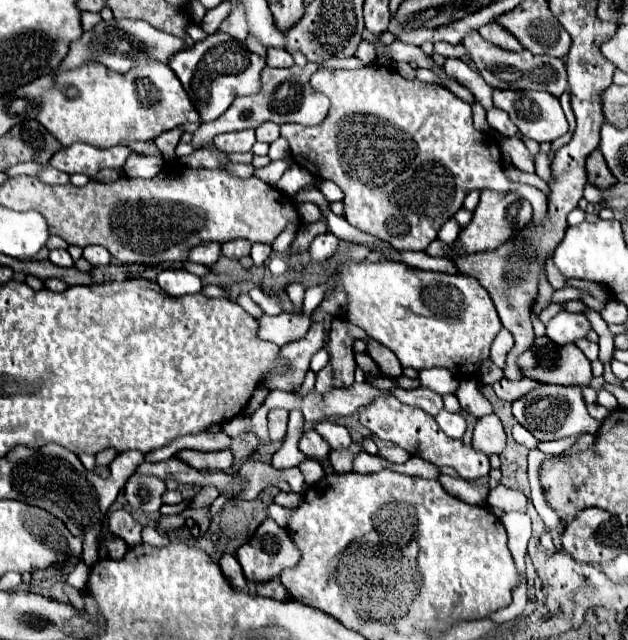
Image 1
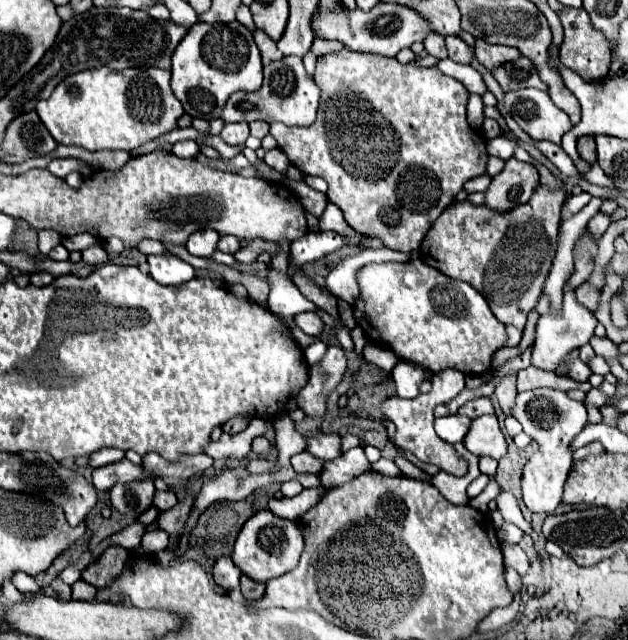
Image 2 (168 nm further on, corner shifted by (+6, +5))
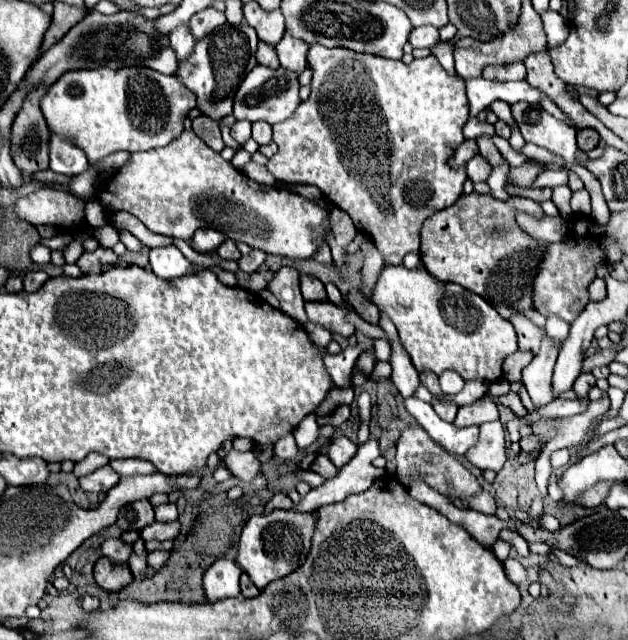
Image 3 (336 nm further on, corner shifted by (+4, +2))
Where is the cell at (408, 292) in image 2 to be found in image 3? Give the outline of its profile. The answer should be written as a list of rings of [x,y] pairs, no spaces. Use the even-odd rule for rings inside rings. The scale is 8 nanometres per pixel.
[[[402,264],[386,266],[378,276],[372,300],[394,322],[394,326],[400,334],[400,342],[420,374],[434,372],[436,376],[440,376],[444,370],[454,370],[464,380],[494,382],[494,380],[502,378],[504,358],[518,350],[516,330],[510,324],[510,320],[504,320],[482,296],[478,296],[458,284],[440,282],[440,280],[432,278],[432,274],[426,270],[408,270]]]

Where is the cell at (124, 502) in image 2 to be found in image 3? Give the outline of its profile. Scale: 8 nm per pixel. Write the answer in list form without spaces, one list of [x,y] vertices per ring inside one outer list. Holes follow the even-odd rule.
[[[138,500],[120,510],[116,526],[120,526],[124,532],[126,530],[140,532],[144,526],[148,526],[152,522],[154,522],[154,508],[150,506],[148,500]]]

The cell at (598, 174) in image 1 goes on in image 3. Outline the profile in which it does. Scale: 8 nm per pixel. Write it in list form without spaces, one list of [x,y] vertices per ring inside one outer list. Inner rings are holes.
[[[584,128],[584,130],[578,130],[578,148],[588,152],[592,148],[596,148],[600,144],[600,136],[596,130],[592,128]]]

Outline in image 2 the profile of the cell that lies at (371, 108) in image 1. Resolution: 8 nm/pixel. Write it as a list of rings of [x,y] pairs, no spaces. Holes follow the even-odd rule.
[[[350,49],[340,51],[340,53],[322,55],[318,59],[318,63],[316,63],[314,81],[322,89],[322,99],[320,99],[320,107],[318,107],[318,119],[310,127],[288,127],[288,125],[282,125],[282,123],[272,123],[270,133],[278,141],[278,147],[288,155],[290,163],[294,167],[298,167],[304,175],[318,175],[318,177],[322,177],[328,183],[328,191],[326,191],[328,199],[342,209],[346,223],[354,231],[358,231],[362,235],[380,237],[384,241],[384,245],[388,249],[394,249],[394,251],[412,251],[412,249],[418,249],[422,245],[424,237],[426,237],[424,233],[428,233],[428,227],[454,201],[458,191],[462,191],[462,185],[468,179],[472,179],[472,177],[486,175],[486,163],[488,163],[486,139],[482,137],[482,133],[474,131],[466,123],[466,101],[468,101],[466,89],[462,89],[460,81],[454,81],[452,77],[440,73],[434,67],[422,69],[422,67],[416,67],[412,63],[402,65],[400,61],[390,59],[390,57],[372,55],[372,53],[356,53],[356,51],[350,51]]]

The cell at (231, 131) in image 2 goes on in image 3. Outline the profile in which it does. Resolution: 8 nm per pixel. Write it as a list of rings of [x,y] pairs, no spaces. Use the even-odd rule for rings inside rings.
[[[244,120],[244,122],[236,122],[232,126],[232,138],[242,146],[248,138],[250,138],[250,122]]]

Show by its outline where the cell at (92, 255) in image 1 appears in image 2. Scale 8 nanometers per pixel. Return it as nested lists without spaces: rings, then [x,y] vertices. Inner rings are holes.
[[[92,245],[92,247],[88,247],[88,249],[82,251],[82,261],[94,267],[94,265],[106,263],[108,261],[108,253],[104,251],[102,245]]]

